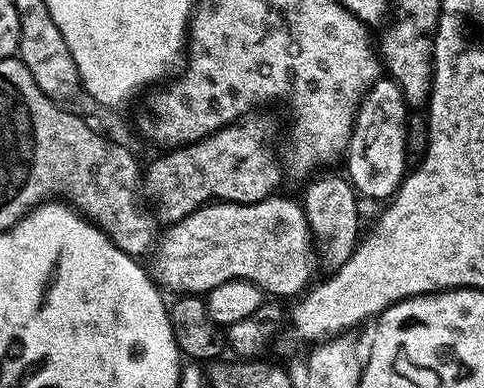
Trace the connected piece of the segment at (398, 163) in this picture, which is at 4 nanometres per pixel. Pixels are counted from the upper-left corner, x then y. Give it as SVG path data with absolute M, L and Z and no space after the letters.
M389 79L375 81L358 102L358 113L354 116L354 126L350 131L350 146L344 154L348 180L363 198L366 196L385 202L402 186L402 178L408 172L407 132L408 106L400 87Z

